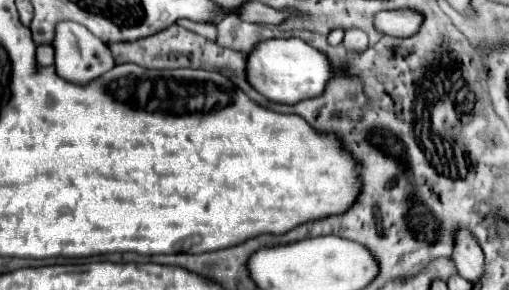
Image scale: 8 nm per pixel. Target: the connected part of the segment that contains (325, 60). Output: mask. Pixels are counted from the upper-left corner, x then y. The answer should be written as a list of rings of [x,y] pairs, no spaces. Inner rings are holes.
[[[291,37],[291,39],[269,39],[259,43],[251,53],[249,53],[249,63],[247,63],[247,79],[249,83],[267,99],[271,101],[281,101],[281,103],[297,103],[301,99],[309,97],[319,97],[327,83],[343,75],[331,61],[329,57],[305,43],[303,39]]]

